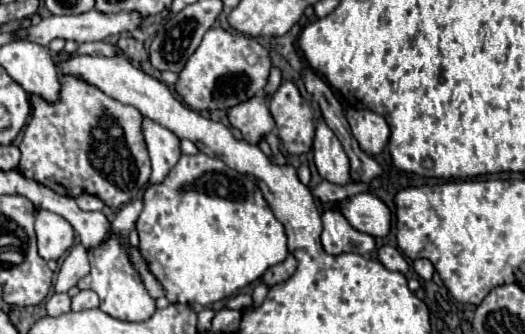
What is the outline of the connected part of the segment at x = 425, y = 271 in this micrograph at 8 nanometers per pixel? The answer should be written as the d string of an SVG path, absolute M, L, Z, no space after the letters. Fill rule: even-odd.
M418 258L418 260L414 260L414 270L416 270L416 274L418 274L422 280L426 280L426 282L432 280L432 274L434 274L432 262L428 262L428 260L424 260L424 258Z

